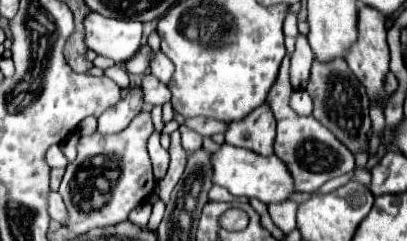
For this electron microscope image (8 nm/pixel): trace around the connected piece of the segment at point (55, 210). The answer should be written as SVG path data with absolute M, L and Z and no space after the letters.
M50 192L50 196L48 196L48 214L50 214L50 218L58 220L60 224L66 224L66 206L58 192Z

